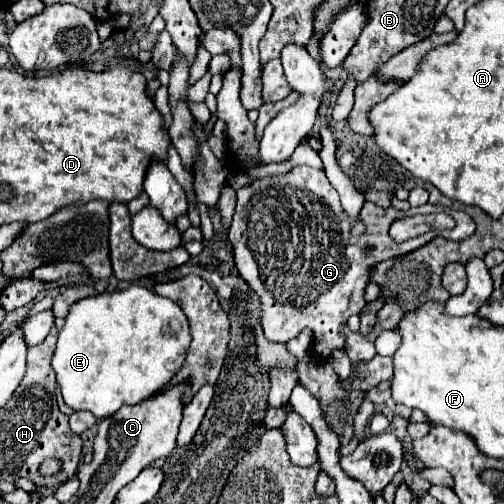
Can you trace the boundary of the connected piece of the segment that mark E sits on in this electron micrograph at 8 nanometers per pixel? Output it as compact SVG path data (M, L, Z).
M131 285L123 291L99 293L73 303L65 317L65 325L59 331L51 367L57 383L61 385L63 401L73 411L91 411L97 419L105 419L117 413L121 405L135 405L167 385L181 367L189 343L189 323L181 307L167 297L153 295L153 291L145 287Z

